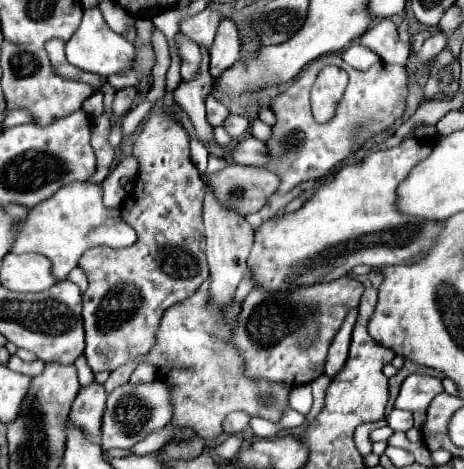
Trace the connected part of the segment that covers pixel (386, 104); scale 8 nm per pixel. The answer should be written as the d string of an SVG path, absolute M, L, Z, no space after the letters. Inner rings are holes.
M333 53L311 61L299 73L299 77L295 77L287 85L285 91L277 93L271 99L271 105L269 105L277 121L273 125L271 137L265 143L269 157L271 157L265 169L279 175L281 183L279 183L277 193L285 195L299 183L323 177L329 169L341 163L347 155L355 153L369 137L373 137L379 131L389 129L389 125L403 115L405 97L407 97L407 71L401 65L389 65L389 63L379 61L367 71L357 71L349 67L341 55L333 55ZM325 65L343 67L349 73L349 85L345 89L341 103L335 109L333 119L329 119L327 123L317 123L311 115L309 91L315 81L315 75Z

